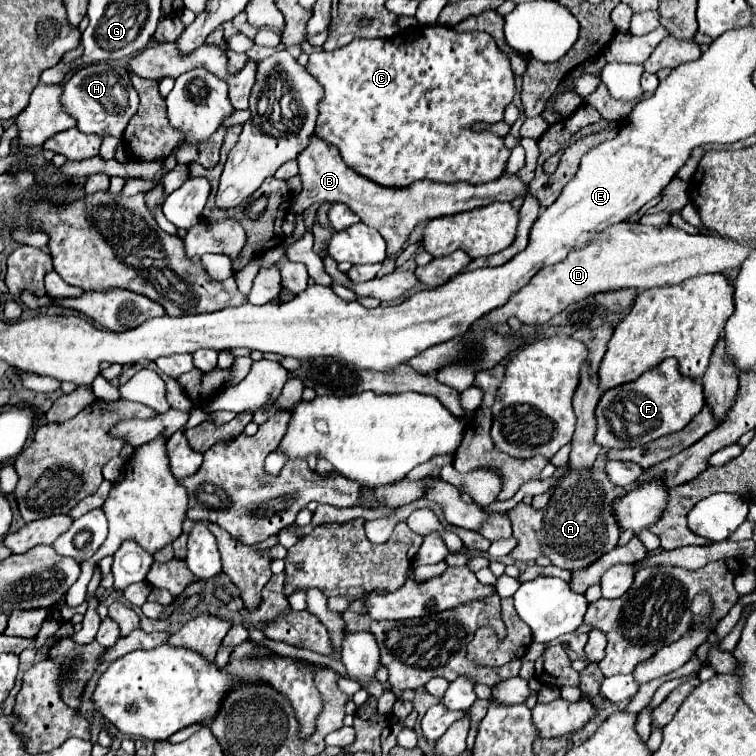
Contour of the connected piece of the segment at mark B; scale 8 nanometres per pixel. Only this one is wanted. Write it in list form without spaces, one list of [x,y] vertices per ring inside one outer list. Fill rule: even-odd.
[[[312,136],[308,148],[298,156],[298,164],[302,192],[292,200],[292,212],[304,214],[304,210],[308,210],[316,202],[342,202],[350,206],[350,210],[356,212],[366,226],[372,226],[382,234],[382,238],[386,240],[388,256],[394,256],[404,246],[410,232],[420,222],[428,222],[434,216],[468,212],[474,208],[488,206],[492,202],[512,202],[518,196],[528,196],[526,184],[518,176],[510,174],[504,174],[498,180],[484,184],[436,184],[430,180],[418,180],[418,184],[412,184],[412,188],[406,190],[380,188],[378,184],[372,184],[370,180],[364,180],[362,176],[352,172],[352,168],[344,164],[336,148],[328,148],[328,144],[316,140],[316,136]]]

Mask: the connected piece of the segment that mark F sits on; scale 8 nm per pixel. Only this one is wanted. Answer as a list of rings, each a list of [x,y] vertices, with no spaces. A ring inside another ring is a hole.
[[[676,360],[652,368],[634,382],[608,390],[596,406],[596,442],[606,448],[632,448],[648,444],[660,436],[680,432],[704,406],[704,392],[692,378],[680,376]]]

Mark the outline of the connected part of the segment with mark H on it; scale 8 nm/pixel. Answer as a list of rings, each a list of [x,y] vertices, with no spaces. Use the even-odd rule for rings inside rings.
[[[106,62],[90,64],[76,70],[70,80],[64,84],[62,92],[62,106],[78,120],[78,130],[84,134],[96,136],[114,136],[122,140],[128,120],[138,108],[138,96],[120,66],[110,66]]]

